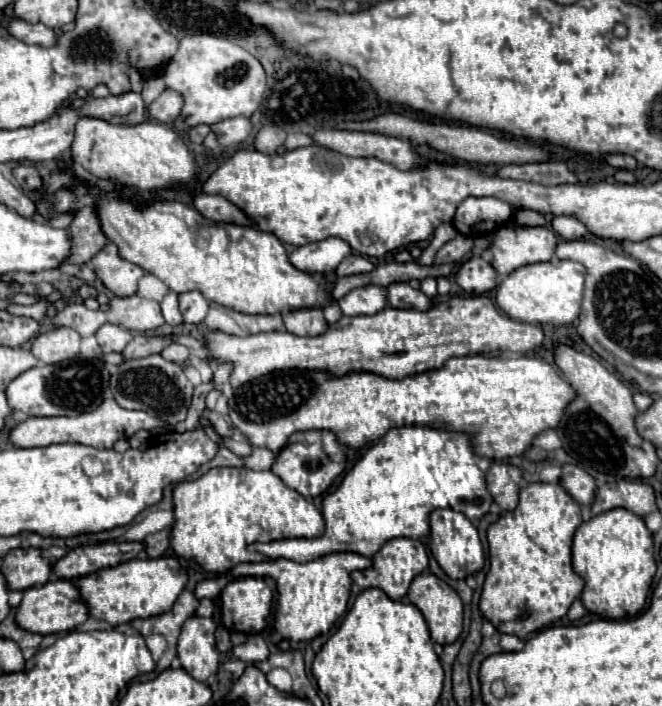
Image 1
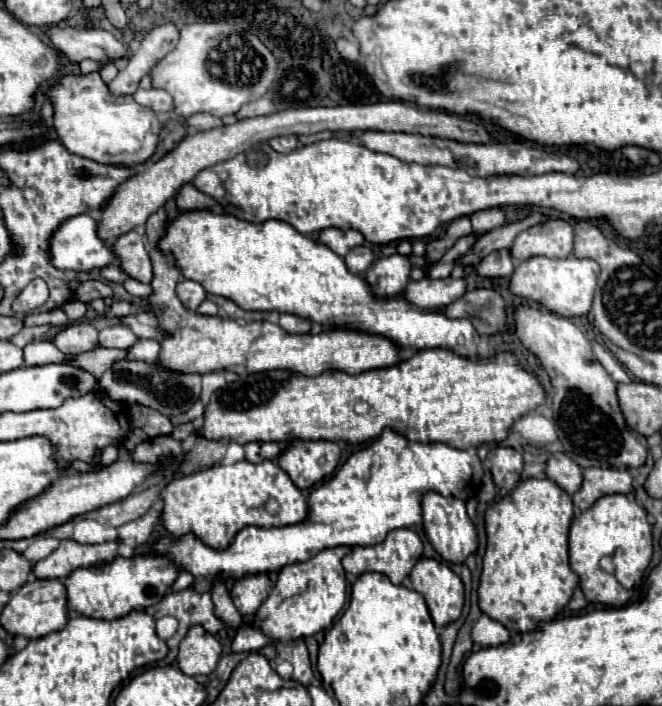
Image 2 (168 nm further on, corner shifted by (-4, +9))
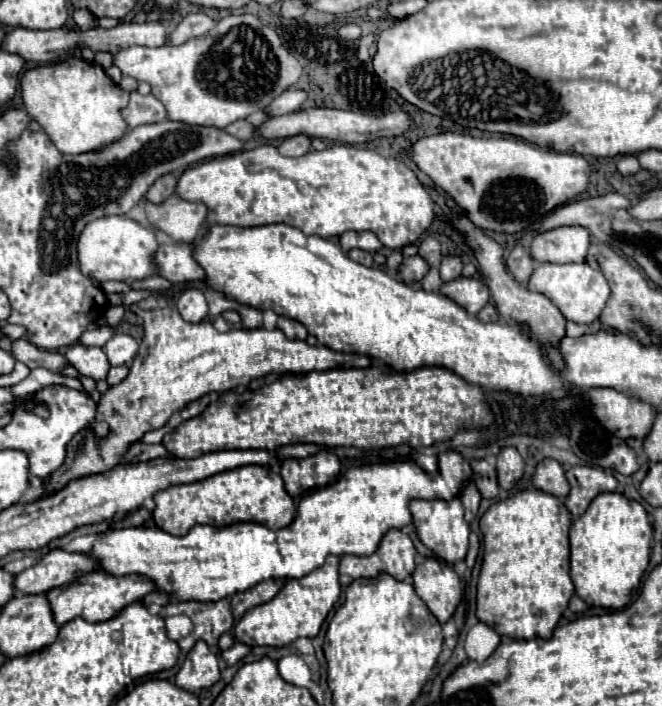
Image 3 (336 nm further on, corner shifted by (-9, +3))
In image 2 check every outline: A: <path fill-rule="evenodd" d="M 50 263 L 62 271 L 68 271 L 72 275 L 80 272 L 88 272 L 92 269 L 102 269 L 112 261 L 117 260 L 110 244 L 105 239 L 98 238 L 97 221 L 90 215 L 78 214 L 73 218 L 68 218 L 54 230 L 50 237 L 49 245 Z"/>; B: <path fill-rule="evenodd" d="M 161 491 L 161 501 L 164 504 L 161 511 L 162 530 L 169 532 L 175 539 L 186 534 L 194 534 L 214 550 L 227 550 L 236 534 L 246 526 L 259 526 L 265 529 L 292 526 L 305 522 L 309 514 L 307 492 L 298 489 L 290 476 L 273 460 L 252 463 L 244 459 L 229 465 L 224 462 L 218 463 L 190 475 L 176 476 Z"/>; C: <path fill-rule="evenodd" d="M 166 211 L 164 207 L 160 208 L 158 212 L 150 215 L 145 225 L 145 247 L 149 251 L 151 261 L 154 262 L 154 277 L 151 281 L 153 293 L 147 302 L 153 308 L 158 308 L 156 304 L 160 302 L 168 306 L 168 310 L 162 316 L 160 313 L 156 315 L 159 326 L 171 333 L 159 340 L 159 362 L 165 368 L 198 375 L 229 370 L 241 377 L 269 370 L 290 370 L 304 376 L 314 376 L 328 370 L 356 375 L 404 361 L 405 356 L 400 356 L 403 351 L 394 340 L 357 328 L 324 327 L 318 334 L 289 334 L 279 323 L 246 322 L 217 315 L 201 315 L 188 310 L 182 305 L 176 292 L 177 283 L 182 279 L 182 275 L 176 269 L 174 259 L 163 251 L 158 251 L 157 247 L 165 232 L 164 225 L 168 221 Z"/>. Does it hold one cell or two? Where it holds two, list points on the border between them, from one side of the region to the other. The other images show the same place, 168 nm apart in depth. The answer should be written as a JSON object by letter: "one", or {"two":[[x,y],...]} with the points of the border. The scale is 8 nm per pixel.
{"A":"one","B":"one","C":"one"}

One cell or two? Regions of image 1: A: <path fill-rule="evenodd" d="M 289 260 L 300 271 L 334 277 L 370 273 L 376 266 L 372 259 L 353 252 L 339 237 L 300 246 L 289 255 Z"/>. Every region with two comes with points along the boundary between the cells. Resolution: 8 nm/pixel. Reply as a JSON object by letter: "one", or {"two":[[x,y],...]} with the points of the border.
{"A":{"two":[[353,253],[346,256],[335,267],[334,275]]}}

